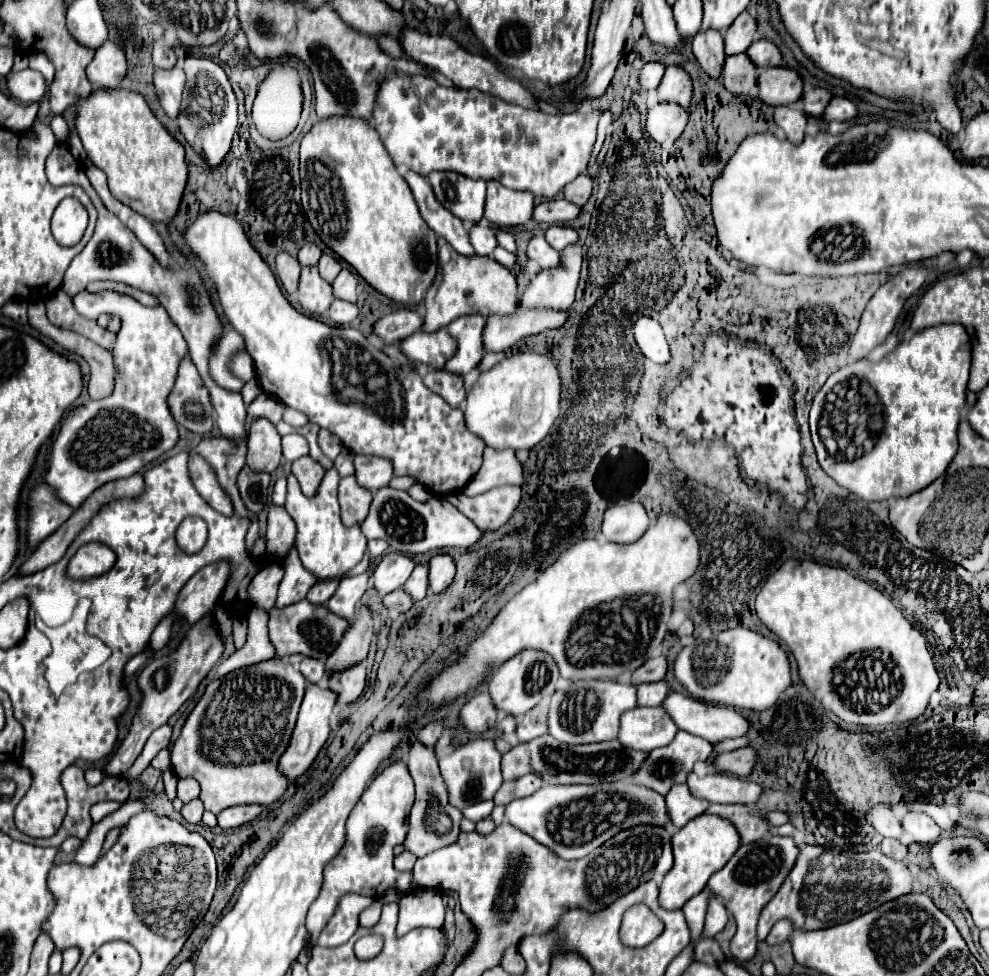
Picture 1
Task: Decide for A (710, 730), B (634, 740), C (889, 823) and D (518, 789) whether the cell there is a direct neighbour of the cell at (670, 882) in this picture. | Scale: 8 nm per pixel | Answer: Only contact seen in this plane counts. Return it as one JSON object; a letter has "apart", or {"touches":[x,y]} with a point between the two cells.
{"A":"apart","B":"apart","C":"apart","D":"apart"}

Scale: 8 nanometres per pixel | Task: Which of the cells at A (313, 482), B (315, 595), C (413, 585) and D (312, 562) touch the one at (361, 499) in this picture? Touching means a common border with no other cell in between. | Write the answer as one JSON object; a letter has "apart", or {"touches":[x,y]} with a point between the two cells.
{"A":"apart","B":"apart","C":"apart","D":{"touches":[339,508]}}

